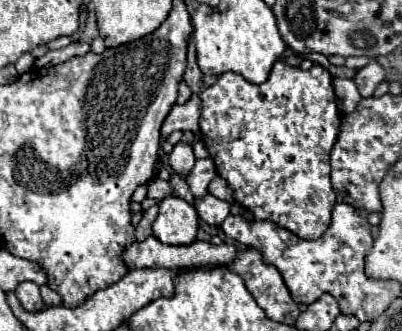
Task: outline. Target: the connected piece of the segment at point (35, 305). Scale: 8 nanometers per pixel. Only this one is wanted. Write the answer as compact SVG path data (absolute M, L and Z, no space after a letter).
M24 281L16 287L16 297L20 299L20 303L24 305L26 311L42 311L46 305L40 297L40 287L36 283L30 283L30 281Z

